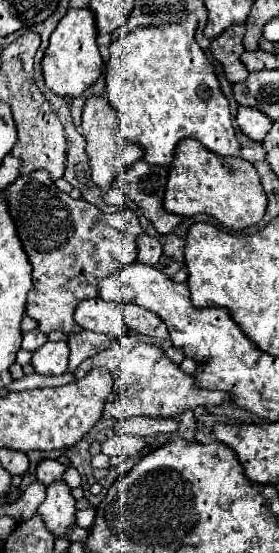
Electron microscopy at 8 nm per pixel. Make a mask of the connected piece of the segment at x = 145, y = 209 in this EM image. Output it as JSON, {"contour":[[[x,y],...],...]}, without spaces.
{"contour":[[[139,160],[127,172],[123,172],[113,186],[119,186],[127,198],[131,198],[137,208],[153,222],[159,234],[169,234],[177,224],[183,222],[183,216],[175,216],[163,210],[163,192],[167,186],[167,170],[161,166],[151,166]]]}

